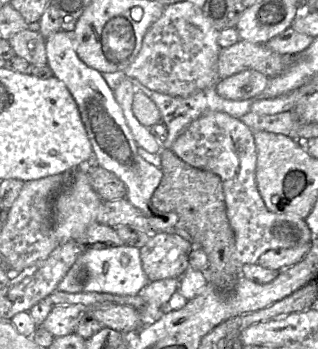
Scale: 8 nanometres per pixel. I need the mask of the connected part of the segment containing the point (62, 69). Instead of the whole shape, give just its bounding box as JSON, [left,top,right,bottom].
[45,30,181,232]

